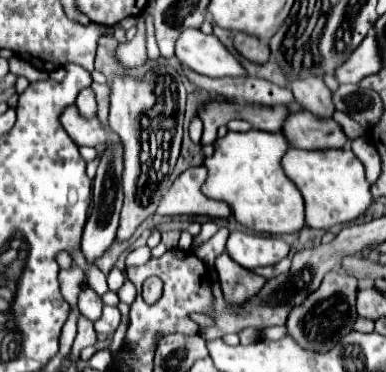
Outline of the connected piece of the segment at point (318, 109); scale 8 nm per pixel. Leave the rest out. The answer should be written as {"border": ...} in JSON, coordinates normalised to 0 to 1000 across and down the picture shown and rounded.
{"border":[[[795,207],[795,212],[775,212],[775,218],[754,218],[754,245],[764,272],[806,298],[821,315],[863,315],[868,304],[868,282],[858,272],[858,245],[852,234],[837,223],[832,207]]]}

